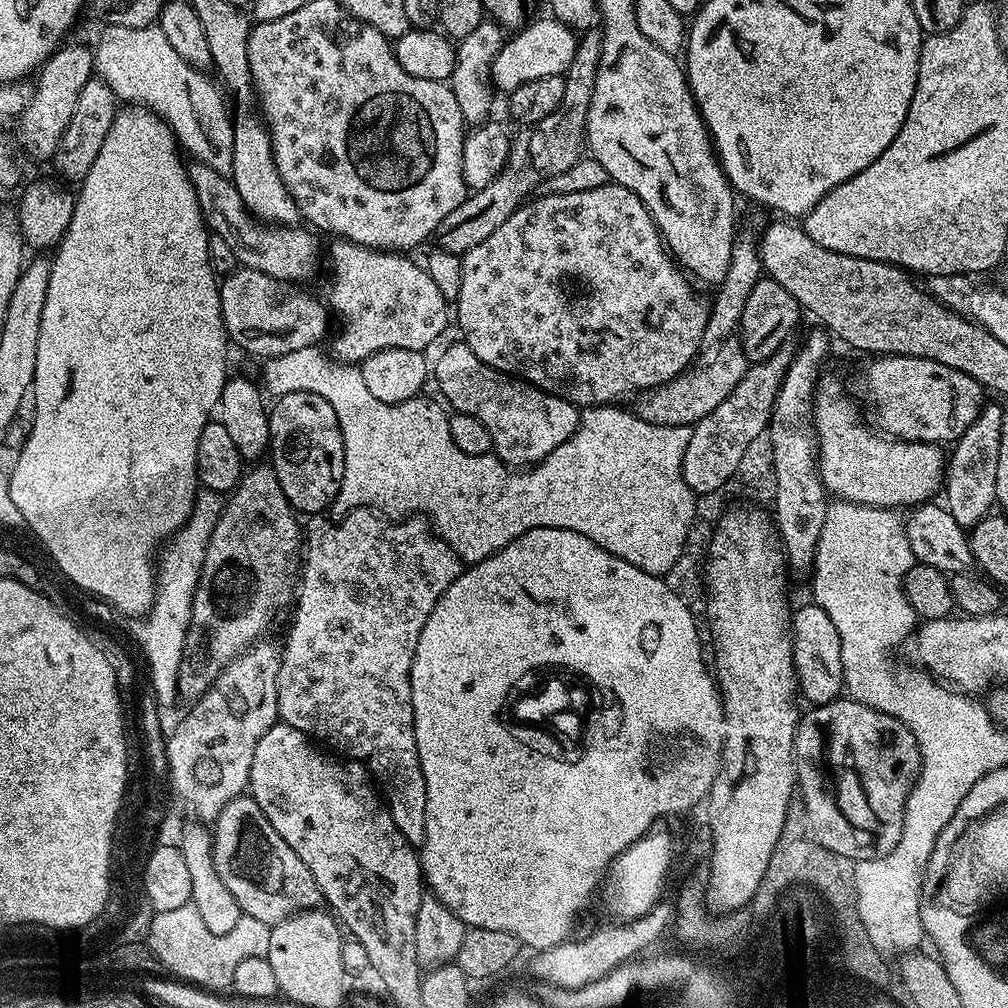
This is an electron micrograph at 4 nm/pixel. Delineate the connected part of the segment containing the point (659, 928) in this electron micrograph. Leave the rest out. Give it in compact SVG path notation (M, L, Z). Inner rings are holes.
M668 902L655 904L646 914L642 914L637 920L627 922L608 922L605 928L589 934L585 940L569 938L564 943L546 948L535 953L532 960L531 975L538 980L553 984L556 987L565 987L566 990L578 990L590 982L598 982L610 970L634 960L641 954L647 953L652 943L669 931L673 923L673 905Z

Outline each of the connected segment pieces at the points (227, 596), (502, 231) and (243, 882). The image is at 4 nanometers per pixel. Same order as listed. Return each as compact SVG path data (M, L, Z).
M256 462L243 473L239 484L227 497L217 524L206 548L201 578L193 598L190 626L185 634L181 668L178 670L177 690L188 702L195 702L206 694L210 685L219 678L224 667L235 660L241 652L252 647L276 620L276 615L294 600L294 589L298 584L298 561L302 556L300 524L292 504L282 494L282 482L274 474L271 463Z
M609 182L606 186L598 186L598 190L582 190L582 194L554 194L553 196L537 195L520 205L520 208L486 242L478 242L474 250L463 253L462 290L458 290L458 298L454 302L454 320L460 323L464 331L463 343L478 354L486 366L497 368L521 380L527 380L543 392L560 396L577 406L615 405L616 396L624 396L627 392L639 394L656 388L659 384L670 382L680 375L697 359L696 352L701 351L702 334L708 321L709 301L703 300L695 292L693 281L678 267L672 259L660 231L652 215L642 206L638 194L626 190L626 186Z
M241 794L226 802L224 807L215 813L214 820L216 825L211 825L210 828L214 866L218 870L218 878L222 878L230 894L234 894L243 915L258 918L258 922L266 922L271 926L281 924L297 912L319 909L325 903L324 895L314 882L314 874L310 874L306 862L302 862L302 858L298 858L298 854L294 854L294 850L286 846L282 834L278 834L278 830L270 826L270 818L262 814L262 806L258 806L251 794Z

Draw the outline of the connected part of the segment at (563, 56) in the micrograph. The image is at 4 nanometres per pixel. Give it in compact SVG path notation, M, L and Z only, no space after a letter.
M547 19L536 20L533 24L525 23L519 30L513 31L505 39L502 50L498 50L498 58L494 60L492 67L492 82L499 91L501 88L501 93L513 92L515 88L534 78L563 76L568 71L578 43L577 33L560 20Z

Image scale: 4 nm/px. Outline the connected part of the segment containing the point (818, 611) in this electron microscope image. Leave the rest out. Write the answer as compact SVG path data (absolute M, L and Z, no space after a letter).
M807 602L792 612L792 657L796 667L798 692L809 701L809 705L825 704L837 699L844 688L844 667L842 666L842 642L830 614L815 602Z

